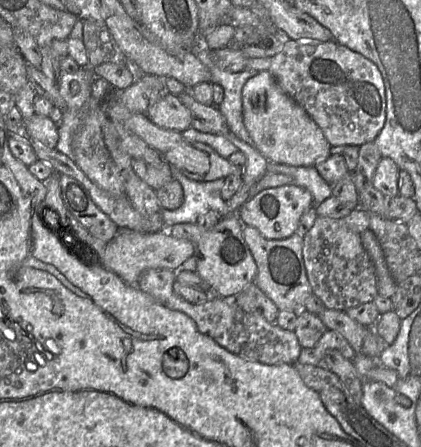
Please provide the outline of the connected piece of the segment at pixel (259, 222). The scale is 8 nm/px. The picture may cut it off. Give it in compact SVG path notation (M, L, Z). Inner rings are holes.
M290 184L260 191L239 207L237 215L244 226L257 229L266 239L285 239L296 232L300 217L313 204L312 195L308 190Z

